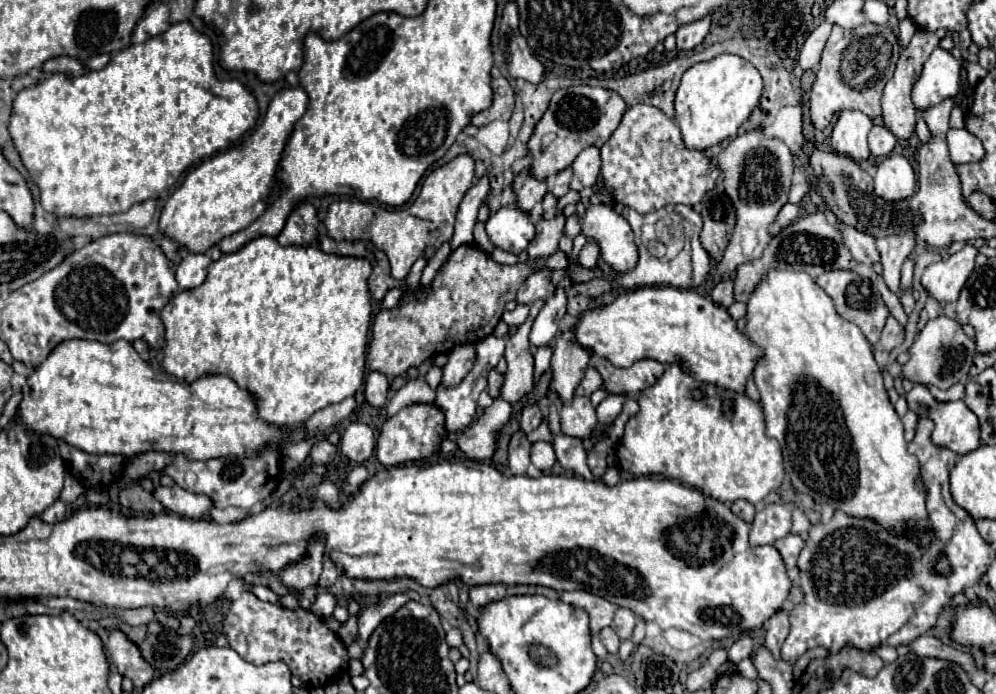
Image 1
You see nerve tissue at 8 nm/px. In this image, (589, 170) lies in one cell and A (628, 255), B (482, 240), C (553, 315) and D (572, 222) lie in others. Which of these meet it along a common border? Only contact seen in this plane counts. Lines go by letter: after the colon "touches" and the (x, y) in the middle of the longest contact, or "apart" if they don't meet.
A: touches (586, 187)
B: apart
C: apart
D: apart

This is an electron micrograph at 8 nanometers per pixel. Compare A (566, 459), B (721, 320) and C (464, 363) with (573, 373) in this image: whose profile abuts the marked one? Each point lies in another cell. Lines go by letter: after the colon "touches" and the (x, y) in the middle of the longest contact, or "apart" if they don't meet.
A: apart
B: touches (579, 345)
C: apart

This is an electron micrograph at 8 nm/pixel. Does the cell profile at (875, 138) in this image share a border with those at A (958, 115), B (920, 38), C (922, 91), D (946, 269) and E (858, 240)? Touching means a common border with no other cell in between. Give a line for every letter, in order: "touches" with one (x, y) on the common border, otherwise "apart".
A: apart
B: touches (891, 133)
C: apart
D: apart
E: apart

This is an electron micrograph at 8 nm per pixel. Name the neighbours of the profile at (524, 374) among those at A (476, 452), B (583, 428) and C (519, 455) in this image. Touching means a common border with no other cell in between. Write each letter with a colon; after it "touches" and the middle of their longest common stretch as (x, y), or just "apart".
A: touches (506, 399)
B: apart
C: apart

